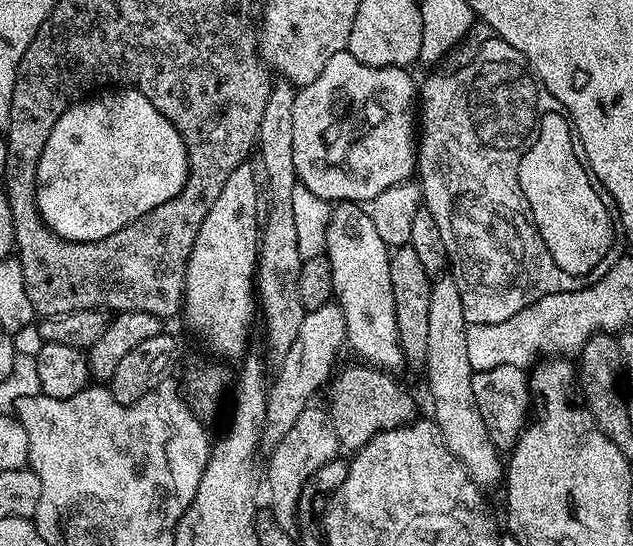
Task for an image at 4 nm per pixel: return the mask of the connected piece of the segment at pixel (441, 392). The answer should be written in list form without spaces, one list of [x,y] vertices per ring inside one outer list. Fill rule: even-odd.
[[[442,274],[432,281],[432,285],[427,354],[423,361],[425,376],[429,379],[429,396],[433,399],[432,419],[445,445],[463,462],[469,477],[478,486],[500,485],[503,456],[497,445],[489,441],[483,414],[479,414],[479,406],[475,402],[475,390],[471,390],[474,371],[467,359],[467,325],[457,279],[451,274]]]

